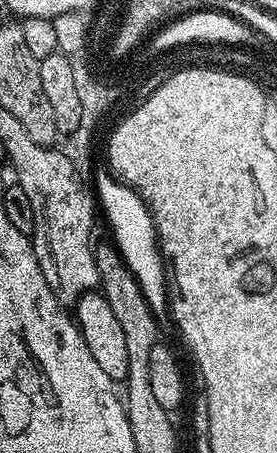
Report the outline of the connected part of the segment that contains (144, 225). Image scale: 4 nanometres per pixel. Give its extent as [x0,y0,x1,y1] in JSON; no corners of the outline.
[94,167,170,331]

